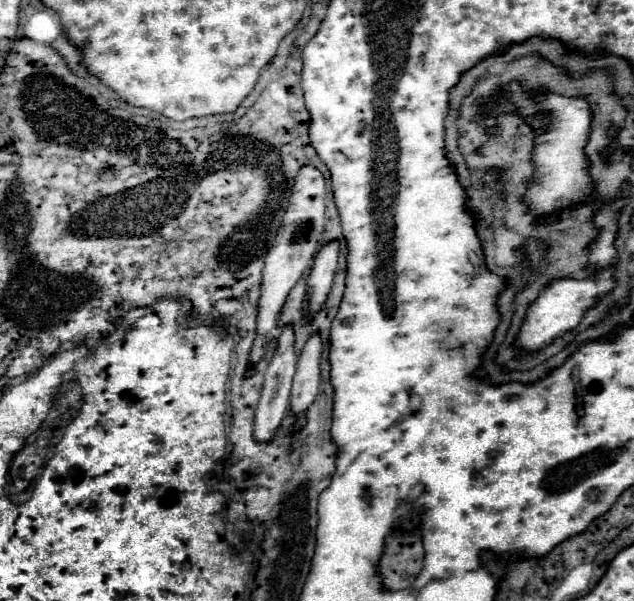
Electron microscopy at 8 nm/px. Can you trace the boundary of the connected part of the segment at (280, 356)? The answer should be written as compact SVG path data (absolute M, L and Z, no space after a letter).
M283 327L281 333L277 335L279 347L265 371L265 383L263 383L263 391L261 391L261 399L255 411L255 431L253 437L257 443L269 443L273 441L273 437L279 433L281 421L285 419L287 411L289 411L289 395L291 395L291 381L295 375L295 363L297 363L297 355L293 349L293 329L291 327Z

